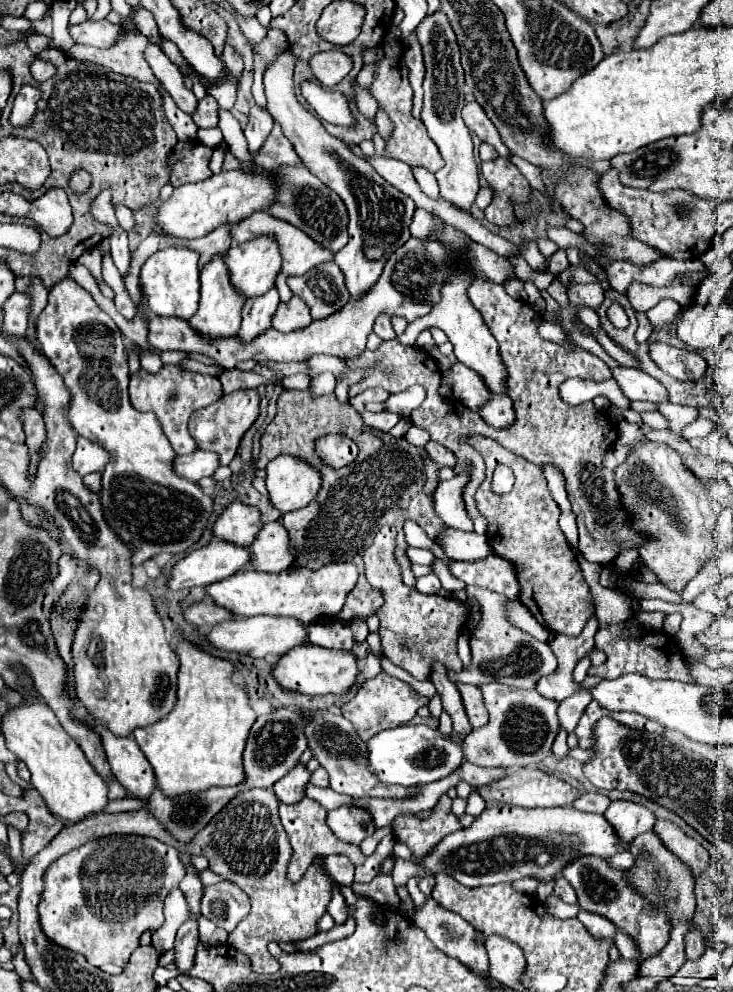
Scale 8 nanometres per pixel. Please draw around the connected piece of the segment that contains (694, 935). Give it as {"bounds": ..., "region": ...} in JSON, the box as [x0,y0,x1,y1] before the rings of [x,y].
{"bounds":[686,926,704,960],"region":[[[692,926],[692,930],[686,934],[686,954],[688,954],[688,960],[700,958],[702,952],[704,952],[702,946],[704,946],[704,942],[702,942],[698,930]]]}

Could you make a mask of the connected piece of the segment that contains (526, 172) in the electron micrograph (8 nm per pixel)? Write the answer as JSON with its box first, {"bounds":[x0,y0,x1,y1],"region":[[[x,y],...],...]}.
{"bounds":[508,155,548,196],"region":[[[511,155],[508,160],[520,170],[523,176],[529,181],[532,188],[540,191],[543,195],[548,196],[540,176],[541,171],[538,167],[516,155]]]}

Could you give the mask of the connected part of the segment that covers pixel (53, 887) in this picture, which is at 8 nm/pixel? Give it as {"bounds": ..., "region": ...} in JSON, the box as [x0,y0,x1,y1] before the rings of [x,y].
{"bounds":[40,834,184,966],"region":[[[116,834],[102,840],[88,842],[50,864],[44,874],[44,890],[40,892],[40,928],[56,946],[82,954],[92,966],[104,966],[106,962],[126,966],[130,954],[138,948],[140,936],[152,928],[158,930],[164,922],[162,906],[172,886],[184,878],[184,864],[178,850],[156,838],[136,834]]]}

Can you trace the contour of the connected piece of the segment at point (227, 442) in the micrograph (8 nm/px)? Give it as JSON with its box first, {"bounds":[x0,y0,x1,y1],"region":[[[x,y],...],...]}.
{"bounds":[188,390,260,466],"region":[[[238,390],[238,392],[226,394],[222,400],[214,402],[202,410],[196,410],[190,416],[188,430],[200,450],[216,452],[220,458],[220,466],[226,466],[234,458],[244,432],[254,424],[256,416],[258,416],[258,406],[260,406],[260,398],[254,390]]]}

